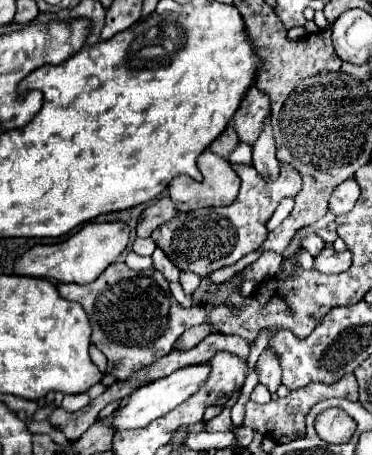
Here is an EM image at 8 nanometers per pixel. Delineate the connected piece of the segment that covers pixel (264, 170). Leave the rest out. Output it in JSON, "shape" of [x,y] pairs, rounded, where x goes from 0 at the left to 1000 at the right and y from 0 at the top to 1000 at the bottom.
{"shape":[[[715,264],[710,290],[677,321],[677,347],[683,347],[683,369],[715,400],[731,400],[731,396],[742,396],[742,387],[753,387],[753,356],[742,352],[742,325],[737,325],[726,264]]]}

